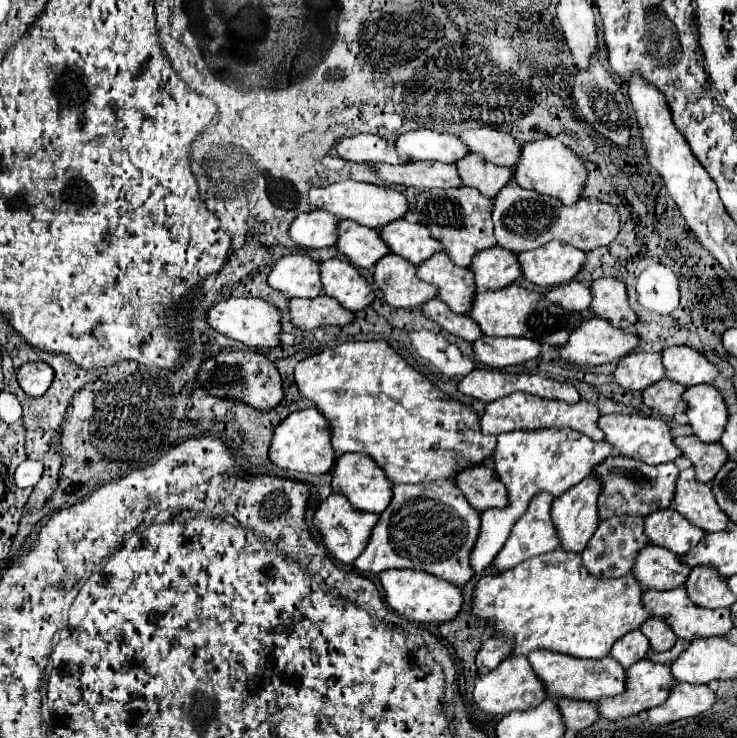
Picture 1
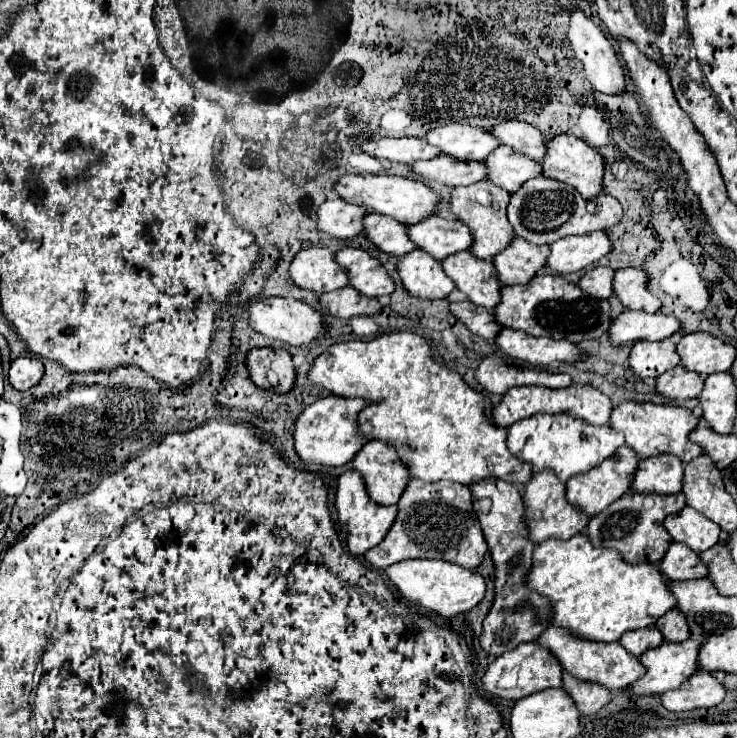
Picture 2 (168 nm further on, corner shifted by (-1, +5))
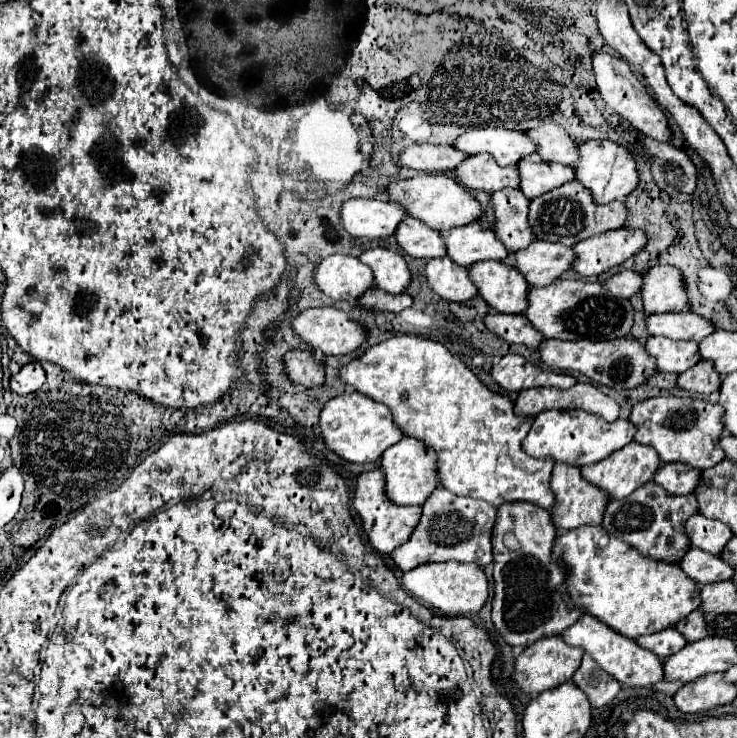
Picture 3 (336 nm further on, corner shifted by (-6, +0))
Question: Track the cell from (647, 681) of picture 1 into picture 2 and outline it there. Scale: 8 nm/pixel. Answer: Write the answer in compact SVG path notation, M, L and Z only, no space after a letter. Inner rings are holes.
M685 640L681 644L667 644L663 642L657 648L651 648L639 656L639 662L647 668L645 676L641 676L637 682L633 682L625 692L629 696L653 696L653 694L665 694L669 690L679 688L695 670L697 670L697 652L699 652L699 642L695 640Z

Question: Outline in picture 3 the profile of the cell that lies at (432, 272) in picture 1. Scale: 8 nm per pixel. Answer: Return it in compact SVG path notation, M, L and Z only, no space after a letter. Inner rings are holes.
M480 261L470 267L478 293L498 313L524 313L528 307L526 277L502 261Z

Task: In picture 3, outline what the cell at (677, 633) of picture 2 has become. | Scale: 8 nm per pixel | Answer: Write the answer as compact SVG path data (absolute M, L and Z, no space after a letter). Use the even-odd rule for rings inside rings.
M700 609L692 611L686 619L682 619L680 623L676 623L676 629L688 639L688 641L698 641L698 639L704 639L708 635L706 631L706 621L704 621L704 615Z

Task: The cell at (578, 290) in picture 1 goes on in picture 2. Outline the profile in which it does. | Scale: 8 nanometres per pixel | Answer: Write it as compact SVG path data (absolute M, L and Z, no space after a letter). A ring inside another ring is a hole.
M597 266L597 268L591 268L589 272L585 272L585 276L577 282L577 286L589 296L609 298L613 294L611 282L613 282L613 270L605 268L605 266Z

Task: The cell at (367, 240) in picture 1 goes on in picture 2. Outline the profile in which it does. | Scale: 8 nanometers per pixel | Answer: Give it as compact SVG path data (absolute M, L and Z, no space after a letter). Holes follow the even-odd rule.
M367 214L363 218L363 234L375 246L375 250L389 256L403 256L417 248L409 240L407 228L389 216Z

